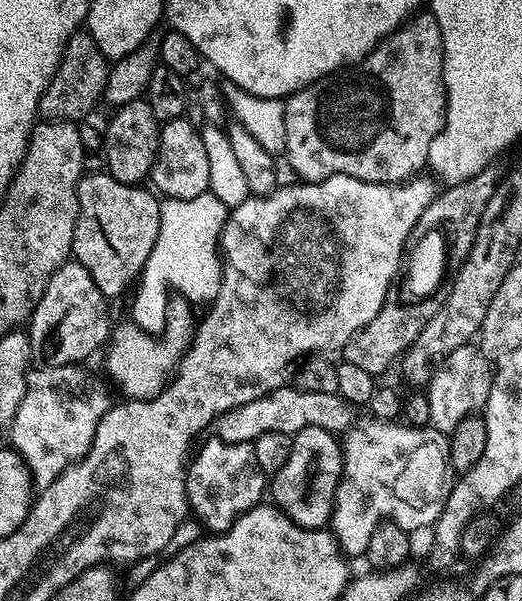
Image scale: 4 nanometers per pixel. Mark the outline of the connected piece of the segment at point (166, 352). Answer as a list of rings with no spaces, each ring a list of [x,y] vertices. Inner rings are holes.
[[[184,297],[170,299],[165,326],[159,337],[142,332],[136,326],[121,329],[110,341],[107,354],[107,370],[110,381],[123,392],[126,399],[150,400],[162,391],[188,349],[195,331],[195,320],[191,318],[192,307]]]

